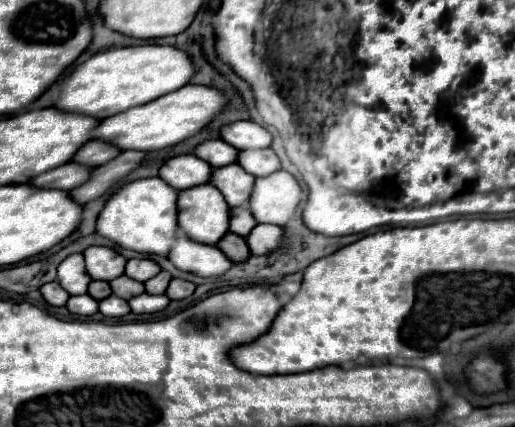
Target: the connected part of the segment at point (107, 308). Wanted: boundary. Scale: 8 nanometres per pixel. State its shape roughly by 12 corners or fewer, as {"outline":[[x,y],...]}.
{"outline":[[112,294],[100,300],[100,312],[110,318],[130,312],[126,300]]}

